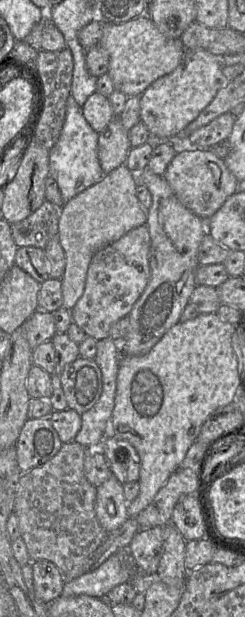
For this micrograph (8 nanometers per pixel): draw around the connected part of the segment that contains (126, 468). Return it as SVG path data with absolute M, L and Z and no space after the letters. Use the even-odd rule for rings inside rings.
M117 437L105 438L98 449L103 452L110 470L122 484L139 481L140 457L131 443Z

